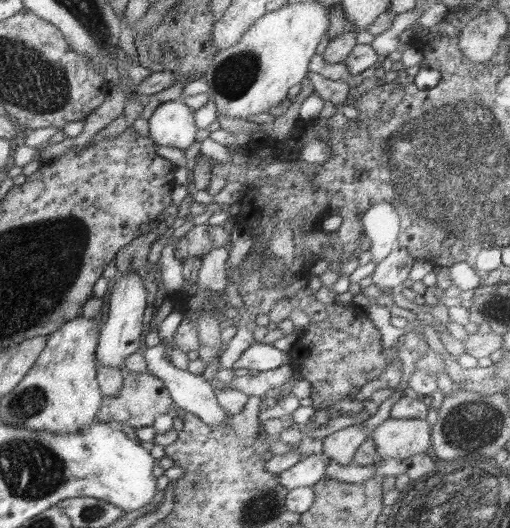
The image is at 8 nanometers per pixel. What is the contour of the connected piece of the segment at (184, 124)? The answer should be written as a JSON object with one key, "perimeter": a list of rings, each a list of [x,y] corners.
{"perimeter":[[[183,101],[161,103],[147,120],[148,136],[157,146],[185,151],[196,142],[198,127],[194,123],[194,110]]]}

